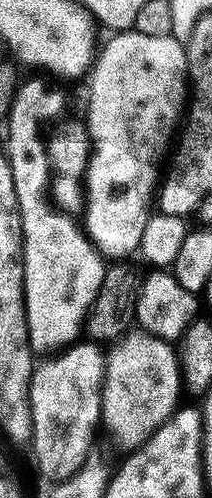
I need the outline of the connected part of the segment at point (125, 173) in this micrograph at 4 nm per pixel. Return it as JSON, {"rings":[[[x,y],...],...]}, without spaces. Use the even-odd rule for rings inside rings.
{"rings":[[[118,31],[106,46],[101,46],[89,74],[90,81],[90,139],[92,152],[90,166],[86,169],[84,189],[88,191],[84,229],[95,249],[106,259],[122,259],[125,253],[134,253],[144,232],[148,216],[146,196],[155,192],[160,181],[158,157],[165,158],[172,138],[180,125],[184,106],[188,101],[188,74],[186,71],[186,46],[173,35],[160,37],[133,31]]]}

